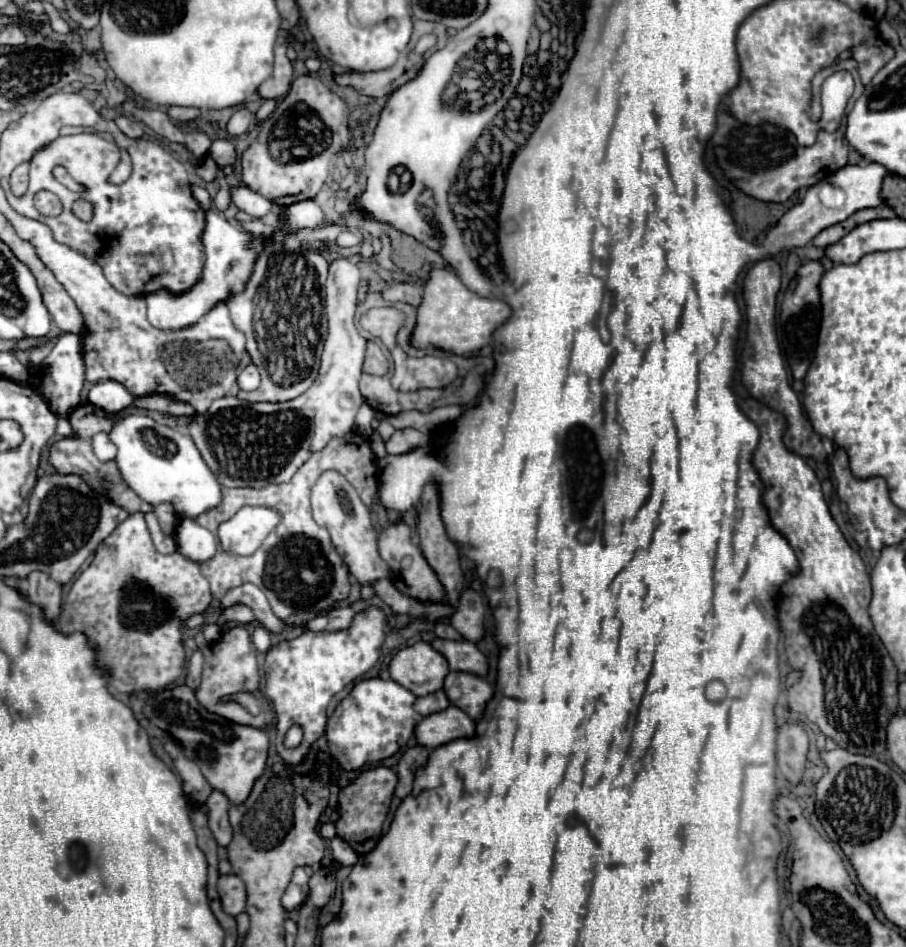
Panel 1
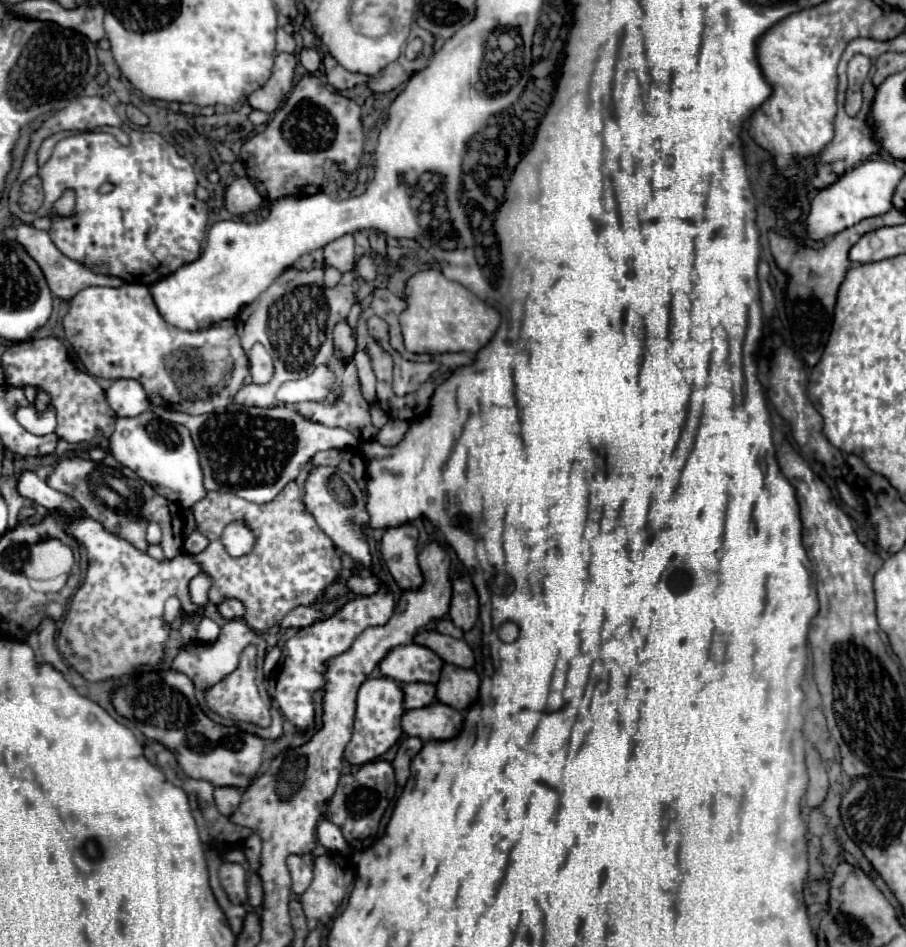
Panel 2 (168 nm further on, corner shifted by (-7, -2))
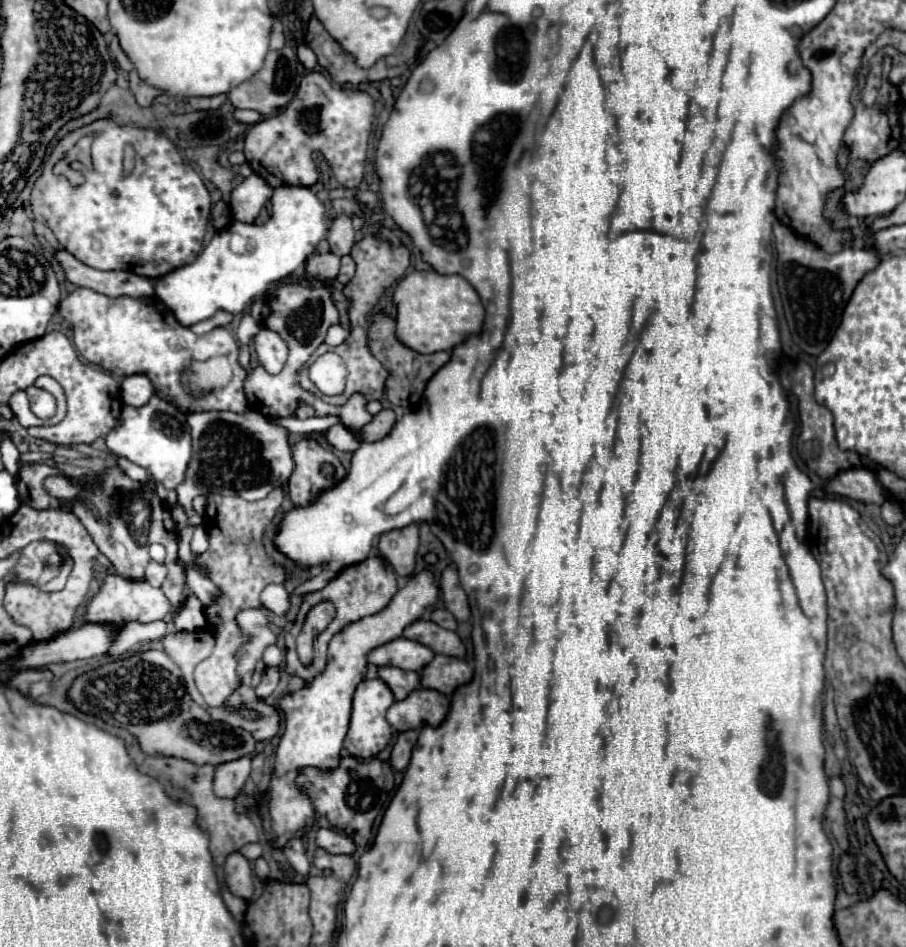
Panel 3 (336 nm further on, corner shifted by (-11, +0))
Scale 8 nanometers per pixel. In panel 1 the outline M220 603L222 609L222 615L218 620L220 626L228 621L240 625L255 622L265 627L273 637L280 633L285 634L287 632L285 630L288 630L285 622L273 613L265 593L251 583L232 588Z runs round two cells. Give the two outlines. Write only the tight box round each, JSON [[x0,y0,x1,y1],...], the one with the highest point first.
[[220,583,288,637],[218,604,255,626]]

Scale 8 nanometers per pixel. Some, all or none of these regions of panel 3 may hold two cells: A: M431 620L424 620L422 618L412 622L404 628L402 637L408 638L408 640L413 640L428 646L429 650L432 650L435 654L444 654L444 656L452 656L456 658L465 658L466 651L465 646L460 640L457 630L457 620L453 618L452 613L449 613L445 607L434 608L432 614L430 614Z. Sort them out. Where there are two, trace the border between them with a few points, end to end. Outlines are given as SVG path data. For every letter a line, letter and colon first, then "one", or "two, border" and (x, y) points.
A: two, border (430, 621), (443, 627), (455, 631)

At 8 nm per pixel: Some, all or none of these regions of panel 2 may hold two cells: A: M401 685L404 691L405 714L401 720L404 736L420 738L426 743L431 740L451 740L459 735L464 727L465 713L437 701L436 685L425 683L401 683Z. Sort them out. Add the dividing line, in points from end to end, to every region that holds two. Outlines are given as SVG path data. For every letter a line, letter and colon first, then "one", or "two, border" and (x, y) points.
A: two, border (436, 702), (420, 707), (405, 711)

